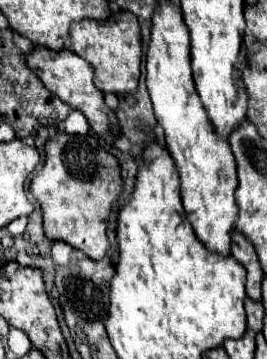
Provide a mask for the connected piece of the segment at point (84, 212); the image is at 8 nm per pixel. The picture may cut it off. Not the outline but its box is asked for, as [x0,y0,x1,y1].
[30,132,122,260]

